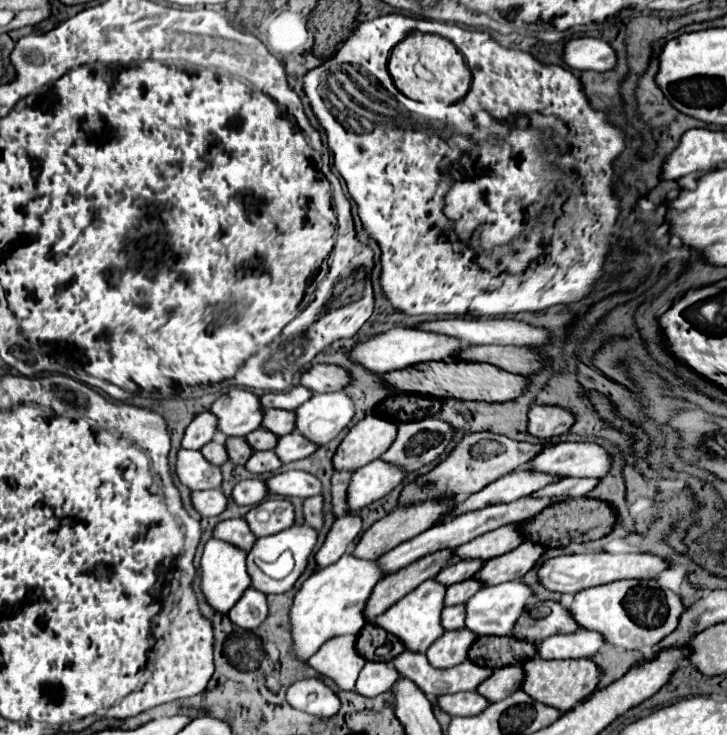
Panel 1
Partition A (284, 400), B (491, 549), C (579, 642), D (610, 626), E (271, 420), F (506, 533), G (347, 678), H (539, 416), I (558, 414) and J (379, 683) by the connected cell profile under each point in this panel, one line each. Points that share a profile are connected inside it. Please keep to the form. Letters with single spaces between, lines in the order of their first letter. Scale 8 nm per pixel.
A
B F
C
D
E
G
H I
J

